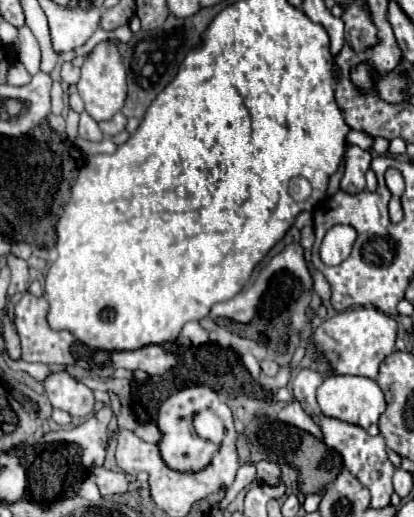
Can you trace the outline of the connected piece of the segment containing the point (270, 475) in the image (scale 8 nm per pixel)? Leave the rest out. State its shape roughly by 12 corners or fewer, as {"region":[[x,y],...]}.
{"region":[[270,460],[256,462],[256,474],[260,482],[278,486],[282,470]]}

